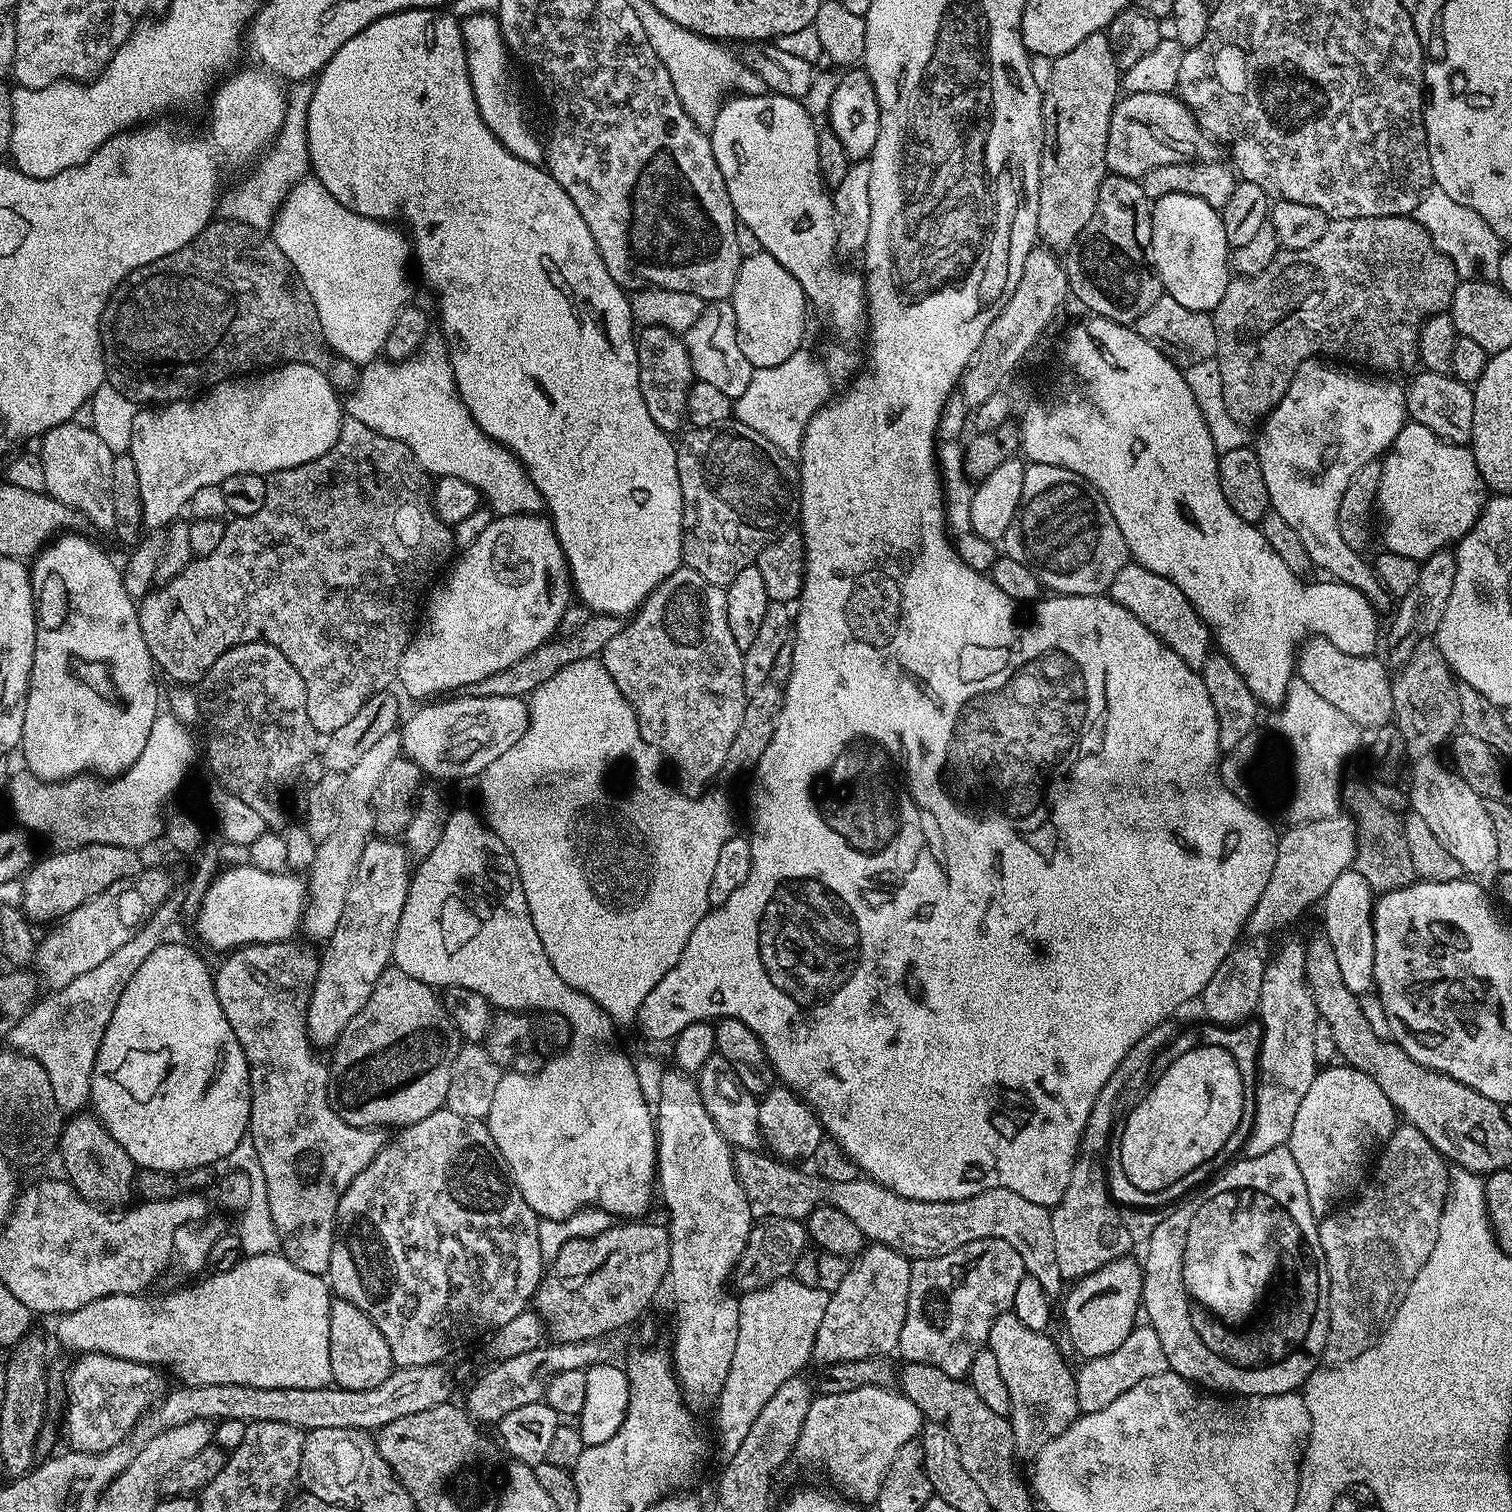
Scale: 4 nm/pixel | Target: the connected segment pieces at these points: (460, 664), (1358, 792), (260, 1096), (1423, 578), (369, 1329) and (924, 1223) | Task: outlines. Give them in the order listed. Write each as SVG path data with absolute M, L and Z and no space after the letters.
M547 515L496 516L488 523L486 530L474 539L473 544L459 555L451 561L452 569L450 564L444 584L437 583L427 593L422 615L396 671L399 687L404 687L414 699L420 700L416 702L435 697L432 696L435 692L452 694L467 689L469 684L482 682L484 678L513 666L514 662L525 658L536 647L557 635L556 627L568 603L574 600L574 589L568 575L568 559L564 557Z
M1352 780L1343 785L1342 800L1347 811L1354 814L1356 821L1356 859L1354 871L1362 874L1373 893L1383 894L1402 890L1417 883L1414 861L1410 859L1410 846L1406 846L1406 834L1401 817L1391 812L1374 798L1369 785Z
M245 943L243 947L239 947L227 955L229 957L221 962L220 969L218 967L215 969L214 979L218 1002L222 1006L222 1014L226 1014L226 1022L230 1022L230 1030L234 1030L234 1034L246 1054L248 1073L250 1074L250 1090L252 1091L250 1118L248 1119L250 1139L254 1142L254 1148L258 1150L258 1162L262 1162L262 1174L266 1178L266 1198L270 1198L270 1214L274 1218L274 1230L278 1230L280 1252L290 1262L294 1262L294 1266L298 1266L298 1270L306 1270L306 1274L324 1276L330 1266L330 1254L336 1237L338 1202L342 1198L342 1194L346 1194L350 1182L354 1182L354 1178L358 1178L358 1174L362 1174L362 1170L366 1170L366 1166L370 1166L372 1159L379 1154L381 1148L385 1147L386 1139L384 1140L385 1133L381 1129L359 1128L342 1122L342 1118L338 1118L338 1114L334 1110L332 1099L328 1096L329 1065L325 1061L324 1064L320 1061L321 1053L317 1051L308 1036L308 1007L310 1006L310 994L312 993L312 980L318 974L320 958L317 949L312 949L315 947L311 943L296 943Z
M1443 548L1430 558L1422 561L1418 570L1416 584L1405 596L1399 597L1396 613L1392 616L1392 625L1387 625L1386 640L1388 636L1387 663L1392 666L1405 664L1414 654L1414 650L1423 640L1435 637L1438 626L1442 622L1442 614L1446 614L1446 605L1450 602L1450 594L1454 587L1454 574L1456 573L1455 551Z
M339 1298L333 1299L330 1306L330 1370L335 1387L346 1390L374 1390L374 1386L382 1386L382 1382L386 1382L386 1378L390 1378L394 1371L390 1346L386 1346L382 1330L378 1330L378 1326L374 1326L372 1319L358 1310L354 1302Z
M737 1148L732 1157L742 1190L748 1196L749 1204L752 1205L753 1217L777 1216L804 1222L815 1208L828 1205L846 1214L861 1230L865 1241L884 1244L912 1260L925 1260L950 1254L953 1250L958 1250L958 1246L966 1246L966 1242L978 1242L982 1238L1002 1238L1002 1242L1010 1242L1010 1246L1014 1246L1014 1250L1022 1254L1025 1273L1042 1282L1049 1298L1061 1295L1062 1281L1054 1258L1054 1226L1051 1211L1038 1206L1038 1202L1029 1202L1027 1198L1022 1198L1022 1194L1014 1194L1014 1190L995 1188L986 1190L982 1194L974 1194L974 1198L965 1200L918 1202L914 1198L902 1198L894 1194L894 1190L867 1178L857 1178L854 1182L830 1182L816 1175L815 1171L799 1172L796 1169L799 1167L781 1162L771 1155L763 1156L762 1153L763 1151L755 1148Z

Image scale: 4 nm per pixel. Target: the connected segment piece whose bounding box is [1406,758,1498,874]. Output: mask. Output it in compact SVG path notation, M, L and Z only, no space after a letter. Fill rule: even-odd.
M1420 758L1415 761L1416 769L1412 772L1412 785L1406 791L1410 808L1430 826L1430 834L1438 838L1450 858L1458 862L1465 873L1488 872L1496 868L1498 858L1498 838L1494 838L1494 822L1489 805L1463 778L1456 775L1447 763L1437 758Z

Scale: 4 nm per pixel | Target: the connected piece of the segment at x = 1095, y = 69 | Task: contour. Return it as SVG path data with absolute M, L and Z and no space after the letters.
M1101 30L1090 34L1090 38L1082 38L1074 50L1066 50L1066 54L1055 57L1052 61L1050 70L1050 82L1042 90L1044 98L1044 145L1040 151L1040 177L1038 178L1038 230L1036 235L1039 243L1048 248L1051 252L1057 254L1067 253L1070 246L1082 234L1082 226L1090 222L1090 214L1094 214L1094 206L1098 202L1098 186L1102 186L1104 177L1108 172L1108 163L1106 162L1106 138L1108 137L1108 126L1110 124L1110 114L1114 110L1116 101L1122 92L1122 70L1116 64L1114 54L1110 50L1107 31Z

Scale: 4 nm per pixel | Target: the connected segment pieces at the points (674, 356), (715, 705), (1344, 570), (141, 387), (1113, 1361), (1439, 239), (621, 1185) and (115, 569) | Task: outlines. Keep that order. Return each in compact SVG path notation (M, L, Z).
M650 324L639 329L636 349L638 350L638 382L642 390L642 398L646 402L646 410L650 410L650 418L654 418L656 425L664 432L679 433L680 423L683 425L686 420L688 389L694 383L688 348L677 333Z
M681 566L665 578L645 598L624 628L606 643L602 653L604 668L636 711L644 741L661 757L669 756L673 766L680 771L678 788L686 796L703 796L711 785L708 783L724 771L726 754L730 754L734 734L738 734L738 725L749 698L742 682L743 657L734 642L734 634L730 634L724 588L706 582L698 570L687 566Z
M1320 358L1304 360L1300 363L1296 371L1296 377L1290 382L1290 386L1286 390L1282 402L1278 402L1278 406L1272 413L1264 417L1262 421L1264 433L1256 441L1254 440L1254 447L1258 454L1258 462L1262 466L1262 478L1266 478L1266 490L1268 491L1268 502L1271 511L1282 514L1286 526L1291 526L1294 534L1298 534L1298 538L1302 538L1302 546L1306 546L1306 550L1310 553L1313 561L1318 562L1318 568L1320 564L1320 568L1324 571L1324 574L1331 577L1333 581L1350 585L1354 590L1361 592L1369 600L1373 608L1383 610L1390 603L1388 592L1380 585L1380 579L1376 576L1375 567L1369 561L1367 564L1363 560L1365 557L1361 553L1356 552L1350 546L1346 546L1346 542L1342 542L1342 530L1338 530L1338 506L1342 502L1342 494L1346 494L1346 486L1350 486L1350 478L1354 478L1354 474L1358 474L1358 470L1362 470L1362 466L1366 462L1383 457L1388 447L1394 442L1394 438L1398 438L1398 434L1404 429L1406 423L1406 409L1404 406L1405 389L1401 385L1399 388L1398 385L1391 384L1388 381L1391 379L1376 378L1380 380L1371 380L1368 376L1359 376L1356 372L1347 372L1344 368L1335 368L1332 364L1335 363L1325 362Z
M227 218L213 219L212 223L207 224L200 231L198 238L186 242L186 246L182 246L182 250L174 250L174 254L166 254L166 258L158 258L158 262L150 262L146 266L134 270L122 283L118 284L112 291L112 297L106 302L104 313L100 319L100 341L104 347L104 375L107 383L114 385L122 395L132 400L137 406L159 406L173 404L175 400L195 398L205 390L222 383L223 380L281 364L314 366L314 370L322 370L322 374L326 374L326 378L331 383L335 380L348 380L355 385L358 375L357 365L342 358L326 342L322 322L318 318L318 310L314 306L306 286L302 286L292 263L286 258L286 254L282 254L282 250L278 250L276 241L272 239L271 235L265 234L259 228L251 228L249 224Z
M1137 1326L1132 1333L1114 1350L1105 1356L1099 1356L1093 1360L1085 1359L1079 1369L1075 1369L1076 1393L1078 1394L1078 1406L1081 1413L1102 1410L1118 1398L1118 1394L1126 1394L1130 1386L1138 1386L1142 1378L1154 1378L1154 1374L1162 1374L1169 1371L1166 1362L1166 1353L1162 1351L1162 1341L1158 1334L1150 1326Z
M1433 184L1422 195L1414 218L1430 233L1435 248L1452 261L1459 277L1495 281L1504 243L1476 210L1454 202L1446 190Z
M460 808L449 811L448 821L442 833L442 839L438 846L424 858L420 863L420 869L411 873L408 881L408 897L406 906L402 910L402 922L398 922L398 934L394 938L394 950L392 959L395 967L406 970L410 978L418 978L422 982L431 984L437 989L443 990L462 986L466 990L478 990L488 1000L489 1004L500 1010L511 1010L514 1012L526 1012L532 1014L543 1014L545 1012L556 1012L566 1017L568 1025L572 1027L572 1038L568 1041L568 1047L563 1052L552 1057L539 1072L531 1074L504 1074L501 1075L498 1087L494 1090L494 1102L490 1106L490 1114L486 1117L486 1123L490 1134L494 1138L494 1146L498 1146L500 1159L516 1189L526 1198L526 1206L534 1210L537 1216L545 1220L565 1220L580 1211L581 1208L598 1206L603 1212L607 1212L613 1218L640 1218L648 1208L652 1196L654 1200L654 1185L656 1179L656 1121L654 1119L653 1105L642 1094L642 1086L638 1086L638 1074L633 1057L626 1053L619 1052L612 1044L604 1044L612 1036L614 1021L607 1012L598 1006L586 994L576 992L569 984L558 978L558 970L550 966L550 958L546 958L546 950L542 950L542 938L538 938L538 930L534 930L534 922L530 918L530 910L526 906L526 894L522 890L520 875L516 869L514 858L510 850L494 834L492 829L479 815L476 816L466 809Z
M61 534L51 542L44 545L39 552L36 553L34 559L30 564L30 575L32 578L32 595L36 602L36 641L34 642L34 666L30 670L30 682L28 683L28 697L26 698L26 714L22 718L22 738L20 739L18 748L19 751L24 751L23 767L27 771L33 772L39 780L53 781L53 780L68 780L72 776L82 776L85 774L95 774L101 778L111 778L119 776L121 772L125 772L130 766L134 764L138 758L138 754L142 754L143 747L146 746L146 738L150 738L150 726L154 726L158 713L162 708L162 696L160 700L160 692L156 689L156 680L152 677L154 673L154 661L152 658L152 651L146 646L146 638L142 638L142 626L140 625L140 614L138 611L138 604L135 599L128 596L126 588L123 585L123 578L121 576L121 565L116 565L98 545L92 540L87 540L84 536L76 536L77 534Z

